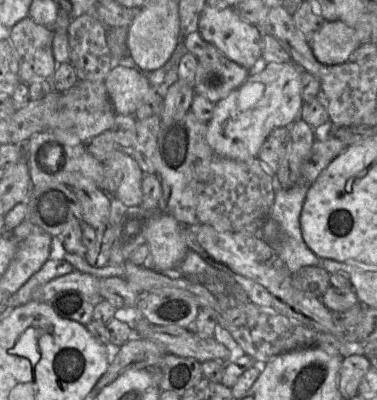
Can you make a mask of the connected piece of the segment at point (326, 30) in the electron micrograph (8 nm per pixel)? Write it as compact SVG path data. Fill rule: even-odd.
M326 21L313 35L310 47L315 58L325 65L349 61L360 45L356 30L342 21Z

